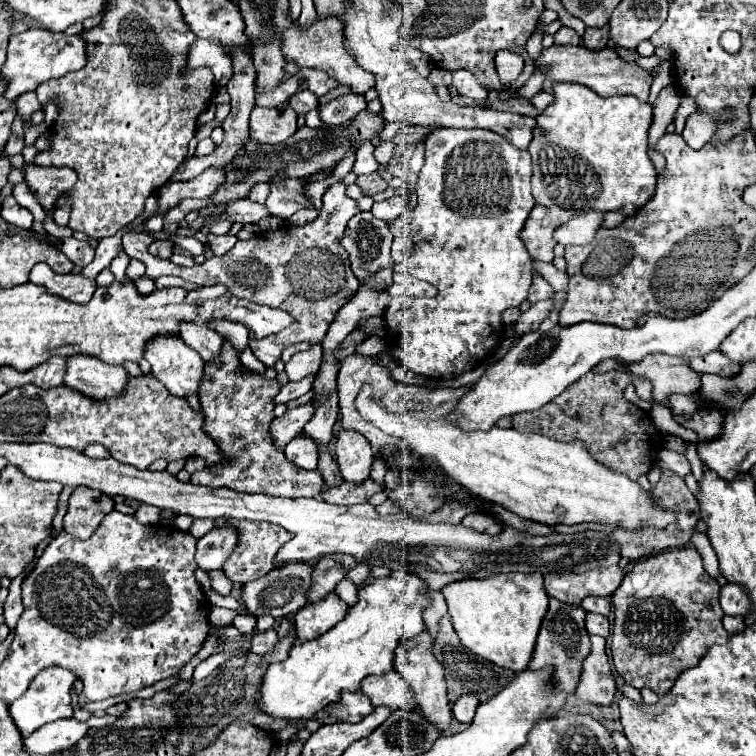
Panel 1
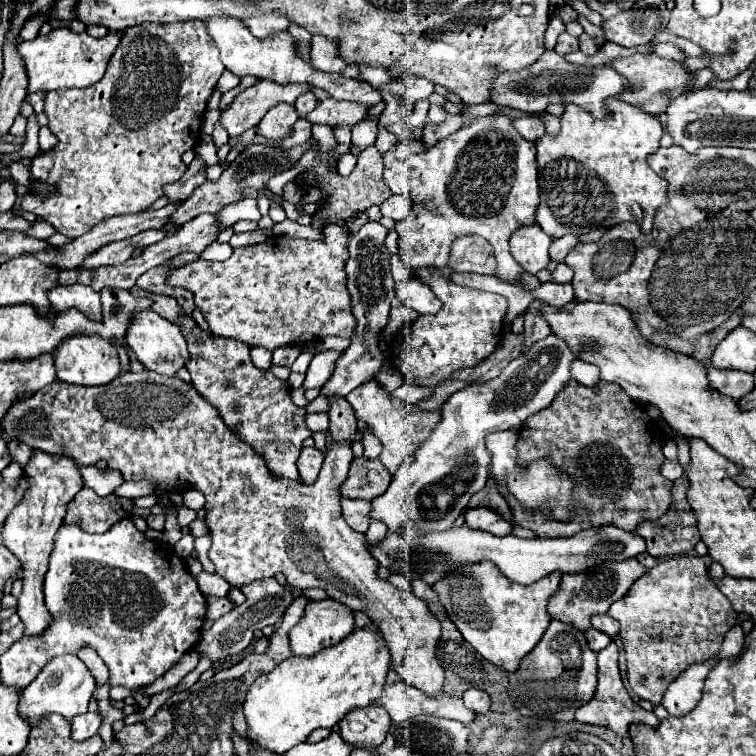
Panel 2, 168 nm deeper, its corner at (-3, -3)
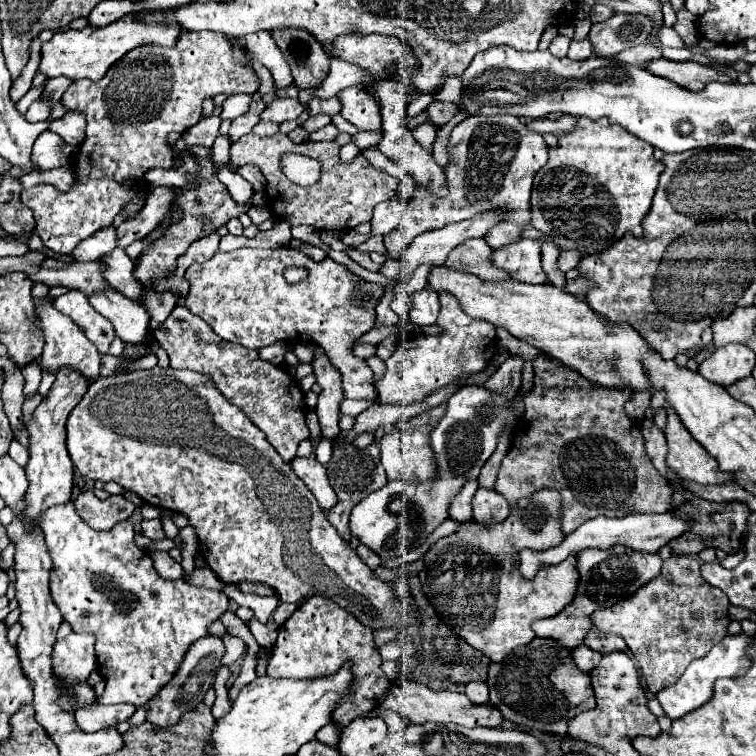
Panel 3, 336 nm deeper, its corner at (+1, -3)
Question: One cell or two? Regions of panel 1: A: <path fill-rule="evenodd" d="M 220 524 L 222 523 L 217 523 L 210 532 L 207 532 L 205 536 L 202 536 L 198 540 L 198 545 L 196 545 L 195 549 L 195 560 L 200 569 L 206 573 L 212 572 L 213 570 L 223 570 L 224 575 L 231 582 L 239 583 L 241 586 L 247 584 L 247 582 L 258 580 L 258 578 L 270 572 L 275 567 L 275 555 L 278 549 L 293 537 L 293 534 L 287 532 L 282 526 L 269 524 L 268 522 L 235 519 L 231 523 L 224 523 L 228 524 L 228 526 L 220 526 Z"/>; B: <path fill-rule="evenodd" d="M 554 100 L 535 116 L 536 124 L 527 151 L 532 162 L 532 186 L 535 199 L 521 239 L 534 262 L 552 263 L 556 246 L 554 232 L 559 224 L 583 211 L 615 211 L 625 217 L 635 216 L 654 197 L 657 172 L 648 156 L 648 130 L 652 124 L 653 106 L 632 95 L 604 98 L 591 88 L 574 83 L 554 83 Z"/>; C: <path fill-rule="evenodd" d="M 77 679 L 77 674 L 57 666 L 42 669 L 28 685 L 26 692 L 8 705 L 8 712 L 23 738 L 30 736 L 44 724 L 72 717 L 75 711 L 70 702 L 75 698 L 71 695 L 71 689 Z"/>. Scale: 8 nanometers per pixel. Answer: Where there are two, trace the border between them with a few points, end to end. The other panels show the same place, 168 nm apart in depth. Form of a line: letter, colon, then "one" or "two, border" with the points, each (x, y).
A: two, border (231, 523), (238, 532), (237, 543), (222, 564), (223, 569)
B: two, border (535, 204), (538, 203), (546, 209), (546, 222), (558, 224)
C: one

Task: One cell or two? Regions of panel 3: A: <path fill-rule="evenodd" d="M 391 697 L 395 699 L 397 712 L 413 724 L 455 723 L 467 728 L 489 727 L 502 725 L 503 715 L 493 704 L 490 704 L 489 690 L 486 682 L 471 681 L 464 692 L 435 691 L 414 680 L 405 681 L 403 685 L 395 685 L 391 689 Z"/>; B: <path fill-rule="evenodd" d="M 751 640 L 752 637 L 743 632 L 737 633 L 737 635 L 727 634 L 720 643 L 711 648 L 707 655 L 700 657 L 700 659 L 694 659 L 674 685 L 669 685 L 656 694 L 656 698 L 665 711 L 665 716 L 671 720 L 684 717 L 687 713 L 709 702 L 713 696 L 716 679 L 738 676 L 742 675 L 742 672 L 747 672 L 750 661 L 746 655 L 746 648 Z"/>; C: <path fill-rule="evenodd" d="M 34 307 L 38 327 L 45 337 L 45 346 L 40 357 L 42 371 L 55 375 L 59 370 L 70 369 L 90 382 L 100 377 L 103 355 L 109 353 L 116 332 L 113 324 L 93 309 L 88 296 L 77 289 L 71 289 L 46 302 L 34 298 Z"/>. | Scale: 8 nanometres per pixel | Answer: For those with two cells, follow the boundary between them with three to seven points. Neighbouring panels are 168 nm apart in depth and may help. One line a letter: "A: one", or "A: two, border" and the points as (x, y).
A: two, border (464, 692), (475, 704), (489, 704)
B: one
C: two, border (52, 300), (51, 305), (58, 312), (76, 322), (103, 354)

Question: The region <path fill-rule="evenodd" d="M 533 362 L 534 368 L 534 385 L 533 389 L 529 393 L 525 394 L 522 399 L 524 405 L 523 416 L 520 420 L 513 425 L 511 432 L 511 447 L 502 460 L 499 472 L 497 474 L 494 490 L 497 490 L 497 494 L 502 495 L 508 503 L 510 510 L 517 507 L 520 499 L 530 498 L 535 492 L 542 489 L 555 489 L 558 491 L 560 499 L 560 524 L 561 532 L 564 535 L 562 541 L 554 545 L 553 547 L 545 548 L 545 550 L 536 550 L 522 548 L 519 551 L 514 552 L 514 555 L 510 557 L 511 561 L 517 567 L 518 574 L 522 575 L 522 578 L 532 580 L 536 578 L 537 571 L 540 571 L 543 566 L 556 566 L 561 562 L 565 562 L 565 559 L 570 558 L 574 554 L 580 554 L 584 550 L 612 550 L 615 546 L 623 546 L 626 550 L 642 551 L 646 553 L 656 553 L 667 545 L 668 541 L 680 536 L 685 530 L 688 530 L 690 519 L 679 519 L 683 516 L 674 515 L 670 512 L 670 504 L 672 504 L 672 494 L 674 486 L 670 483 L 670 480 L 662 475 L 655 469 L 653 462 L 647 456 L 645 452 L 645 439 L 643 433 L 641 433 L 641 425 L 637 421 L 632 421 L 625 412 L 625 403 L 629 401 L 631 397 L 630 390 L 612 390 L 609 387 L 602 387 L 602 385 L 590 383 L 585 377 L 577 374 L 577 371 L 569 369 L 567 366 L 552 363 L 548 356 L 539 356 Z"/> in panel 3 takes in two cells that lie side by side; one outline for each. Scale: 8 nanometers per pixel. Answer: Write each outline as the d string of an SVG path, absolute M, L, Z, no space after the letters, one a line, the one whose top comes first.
M546 355L539 356L532 362L535 371L535 384L532 387L533 389L529 391L529 393L526 393L525 397L522 399L523 403L525 403L525 412L523 412L523 416L521 416L520 420L513 425L511 447L502 460L494 486L494 490L497 490L497 494L503 496L510 510L517 507L520 499L530 498L535 492L541 491L542 489L555 489L561 497L559 504L560 524L561 532L564 536L570 535L572 531L576 531L577 528L588 519L598 517L621 518L632 514L658 515L670 512L674 486L672 486L668 478L662 477L659 471L655 469L653 462L651 462L651 459L647 456L647 452L645 452L645 439L643 433L641 433L640 423L632 421L625 412L625 403L627 403L629 397L631 397L630 390L612 390L609 387L602 387L602 385L590 383L585 377L577 374L577 371L573 371L573 369L569 369L567 366L552 363Z
M668 512L658 515L632 514L621 518L598 517L588 519L576 531L564 536L559 544L553 547L549 546L545 550L522 548L514 552L510 559L516 565L518 574L521 574L522 578L532 580L536 578L537 571L540 571L541 567L556 566L561 562L565 562L565 559L574 554L580 554L584 550L612 550L615 546L623 546L626 550L652 554L658 552L663 545L667 545L668 541L672 541L685 530L688 530L690 519L689 517L679 519L682 517Z

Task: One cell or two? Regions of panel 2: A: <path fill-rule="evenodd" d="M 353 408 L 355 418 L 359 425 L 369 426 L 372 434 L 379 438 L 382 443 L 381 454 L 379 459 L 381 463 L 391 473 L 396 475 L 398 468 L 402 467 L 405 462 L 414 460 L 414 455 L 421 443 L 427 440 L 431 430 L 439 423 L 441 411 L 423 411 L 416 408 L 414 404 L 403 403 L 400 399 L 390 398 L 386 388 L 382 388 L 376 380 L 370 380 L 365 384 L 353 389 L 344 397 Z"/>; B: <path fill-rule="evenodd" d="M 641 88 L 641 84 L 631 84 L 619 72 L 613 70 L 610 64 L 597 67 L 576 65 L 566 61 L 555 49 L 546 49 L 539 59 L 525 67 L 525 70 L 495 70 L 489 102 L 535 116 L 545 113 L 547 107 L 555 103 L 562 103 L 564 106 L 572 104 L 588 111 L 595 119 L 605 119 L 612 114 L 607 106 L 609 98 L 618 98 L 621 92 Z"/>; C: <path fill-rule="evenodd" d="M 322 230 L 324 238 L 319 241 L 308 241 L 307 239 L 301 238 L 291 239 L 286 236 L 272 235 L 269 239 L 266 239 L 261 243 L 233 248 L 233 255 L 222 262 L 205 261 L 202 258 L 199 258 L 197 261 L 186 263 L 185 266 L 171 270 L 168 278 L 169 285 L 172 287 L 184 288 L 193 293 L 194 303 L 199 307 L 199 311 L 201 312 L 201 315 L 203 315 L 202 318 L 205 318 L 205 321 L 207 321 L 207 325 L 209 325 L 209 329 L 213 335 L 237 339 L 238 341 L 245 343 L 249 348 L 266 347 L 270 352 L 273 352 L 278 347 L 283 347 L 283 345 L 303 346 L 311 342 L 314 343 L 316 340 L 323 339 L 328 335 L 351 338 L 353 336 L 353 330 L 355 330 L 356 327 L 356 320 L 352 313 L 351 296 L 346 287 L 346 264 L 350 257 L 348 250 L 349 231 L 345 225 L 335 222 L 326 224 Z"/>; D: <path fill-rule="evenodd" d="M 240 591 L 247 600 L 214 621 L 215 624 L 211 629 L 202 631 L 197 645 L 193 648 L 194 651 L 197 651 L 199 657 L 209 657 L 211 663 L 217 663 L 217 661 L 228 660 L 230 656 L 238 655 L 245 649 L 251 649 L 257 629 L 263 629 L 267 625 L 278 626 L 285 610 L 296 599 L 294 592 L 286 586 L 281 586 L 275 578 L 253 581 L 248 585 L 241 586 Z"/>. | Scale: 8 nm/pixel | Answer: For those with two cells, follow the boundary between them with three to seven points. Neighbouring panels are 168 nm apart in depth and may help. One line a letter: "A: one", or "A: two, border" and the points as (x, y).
A: one
B: one
C: one
D: one

